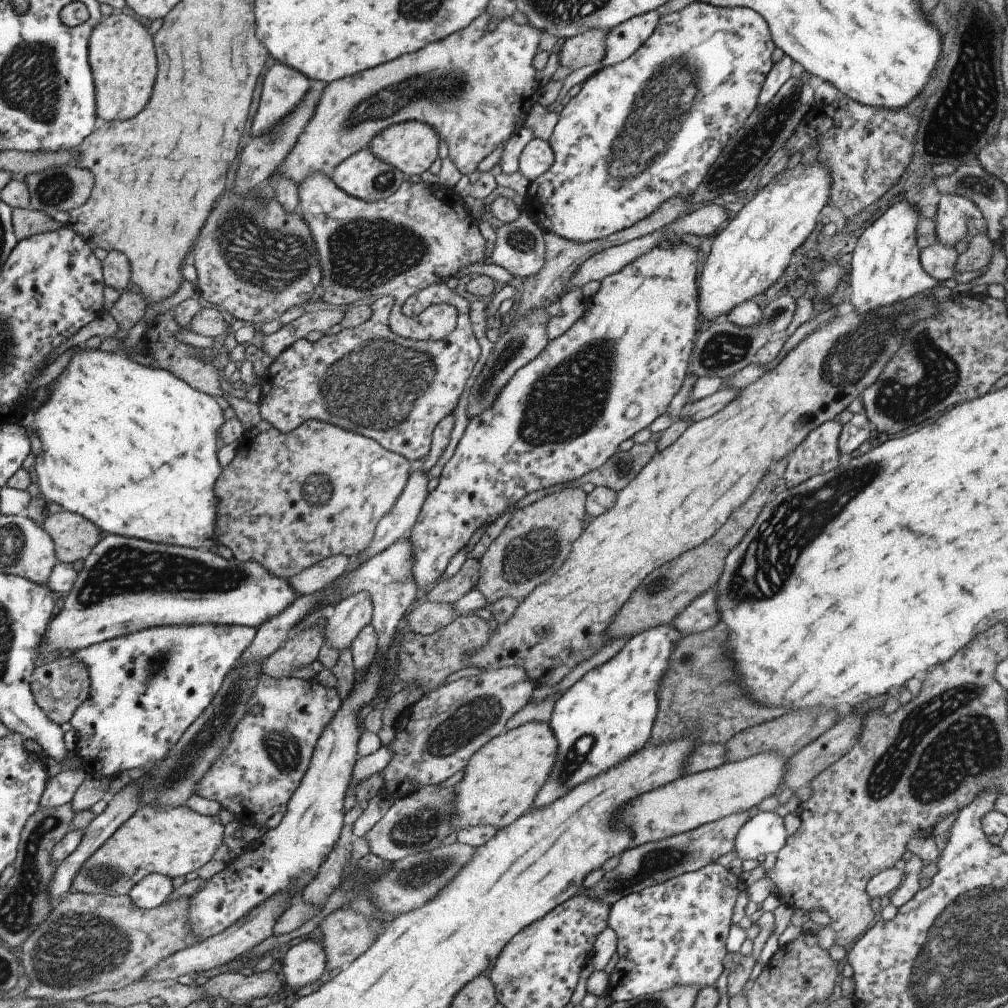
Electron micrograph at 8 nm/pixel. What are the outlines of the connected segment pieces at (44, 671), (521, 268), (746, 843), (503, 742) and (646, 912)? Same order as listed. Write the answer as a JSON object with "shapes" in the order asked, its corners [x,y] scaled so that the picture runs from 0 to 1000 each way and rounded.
{"shapes":[[[[74,652],[55,654],[49,659],[37,661],[29,674],[35,698],[57,719],[66,716],[71,706],[86,692],[89,675],[84,659]]],[[[518,211],[492,230],[487,252],[488,261],[497,264],[513,276],[522,277],[533,272],[540,261],[539,228]]],[[[753,806],[744,813],[741,813],[731,824],[728,831],[727,841],[730,849],[736,853],[754,853],[760,847],[770,846],[780,834],[777,824],[778,812],[773,812],[768,806]]],[[[527,715],[484,734],[465,751],[456,775],[448,780],[446,821],[451,827],[473,817],[497,821],[515,812],[544,771],[551,749],[551,731],[543,717]]],[[[703,856],[609,895],[601,919],[611,927],[612,955],[603,966],[599,987],[614,994],[674,977],[707,979],[716,963],[718,933],[730,886],[735,881],[722,860]]]]}

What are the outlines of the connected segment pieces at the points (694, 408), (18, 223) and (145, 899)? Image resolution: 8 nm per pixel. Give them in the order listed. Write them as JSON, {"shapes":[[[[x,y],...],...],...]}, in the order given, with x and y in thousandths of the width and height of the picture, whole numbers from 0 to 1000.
{"shapes":[[[[721,385],[709,388],[707,391],[693,396],[686,401],[680,400],[673,409],[672,416],[682,416],[686,419],[705,414],[714,408],[720,401],[732,394],[734,385]]],[[[31,206],[12,207],[11,218],[12,229],[18,239],[32,232],[59,228],[63,224],[44,210],[33,209]]],[[[150,866],[135,875],[126,889],[136,901],[149,902],[162,896],[171,883],[168,870]]]]}

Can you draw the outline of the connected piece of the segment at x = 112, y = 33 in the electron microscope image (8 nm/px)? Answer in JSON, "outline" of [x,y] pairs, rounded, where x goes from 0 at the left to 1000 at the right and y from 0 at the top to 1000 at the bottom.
{"outline":[[[112,12],[92,27],[86,54],[93,85],[93,112],[98,121],[126,119],[140,111],[148,99],[156,69],[152,44],[146,30],[142,30],[134,18]]]}

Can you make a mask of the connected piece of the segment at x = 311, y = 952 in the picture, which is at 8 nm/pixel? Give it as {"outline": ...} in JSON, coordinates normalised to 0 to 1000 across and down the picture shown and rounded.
{"outline":[[[304,932],[287,939],[277,964],[286,978],[297,980],[303,976],[313,974],[323,957],[323,946],[315,932]]]}

